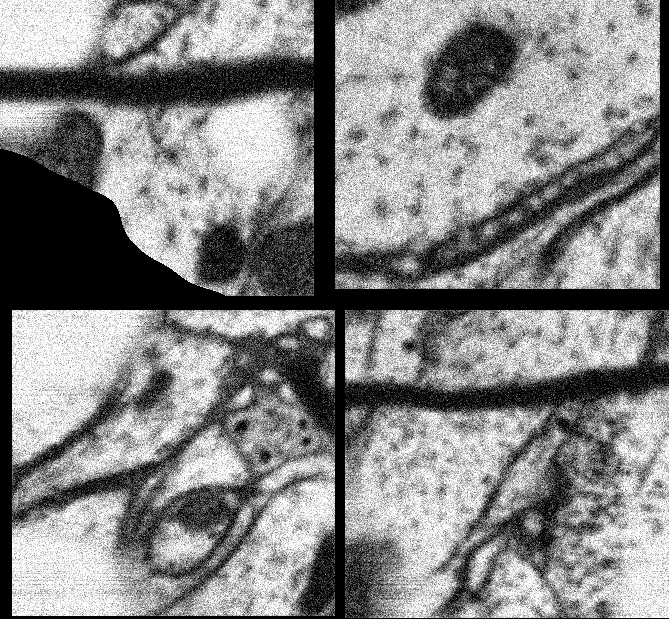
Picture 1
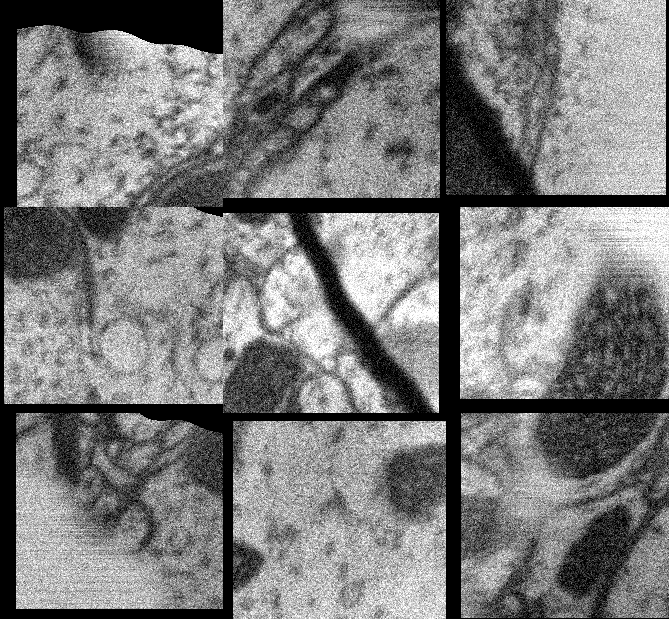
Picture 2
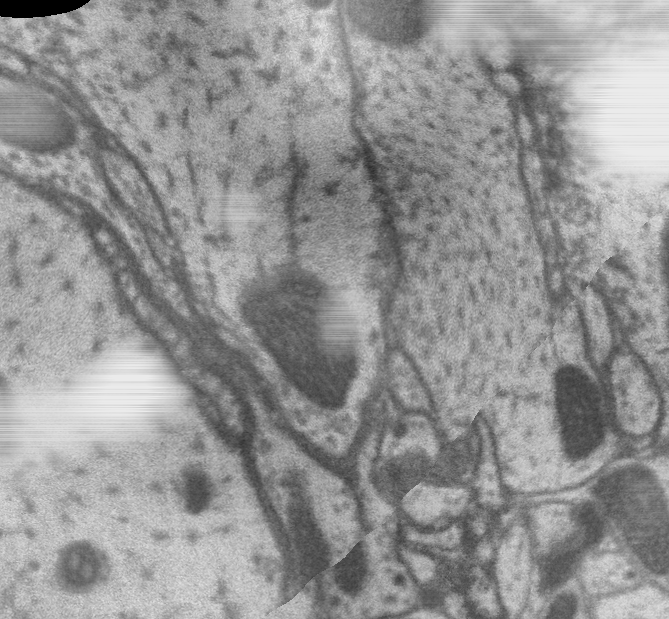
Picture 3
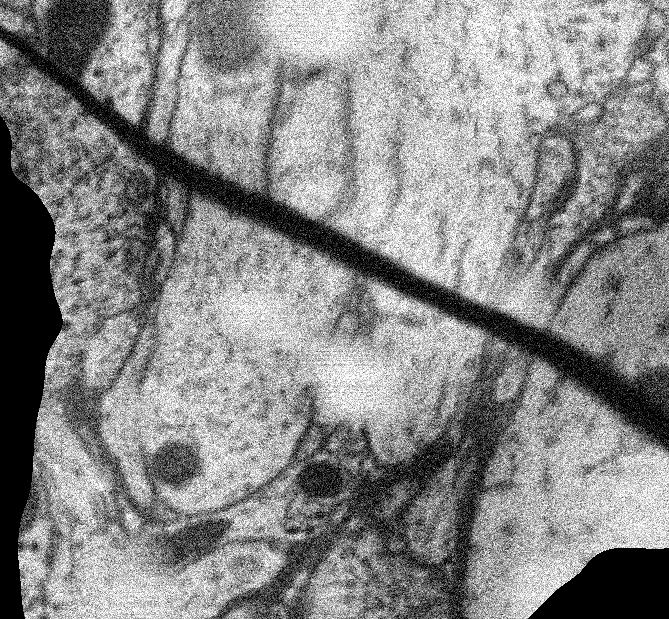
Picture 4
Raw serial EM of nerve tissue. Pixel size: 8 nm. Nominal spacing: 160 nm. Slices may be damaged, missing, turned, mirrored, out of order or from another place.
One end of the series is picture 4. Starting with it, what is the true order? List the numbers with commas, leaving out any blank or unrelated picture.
4, 1, 3, 2

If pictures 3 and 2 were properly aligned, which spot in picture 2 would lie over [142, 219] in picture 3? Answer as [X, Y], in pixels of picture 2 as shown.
[283, 82]

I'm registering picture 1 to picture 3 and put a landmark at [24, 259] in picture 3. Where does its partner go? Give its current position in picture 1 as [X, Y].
[391, 217]

